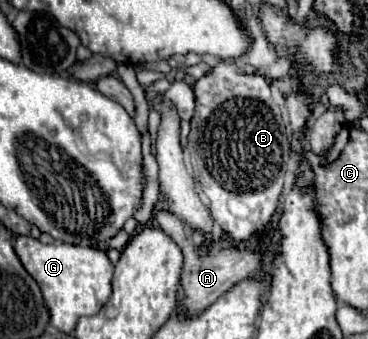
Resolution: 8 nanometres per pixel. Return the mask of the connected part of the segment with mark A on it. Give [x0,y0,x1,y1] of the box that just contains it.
[156,210,260,316]

